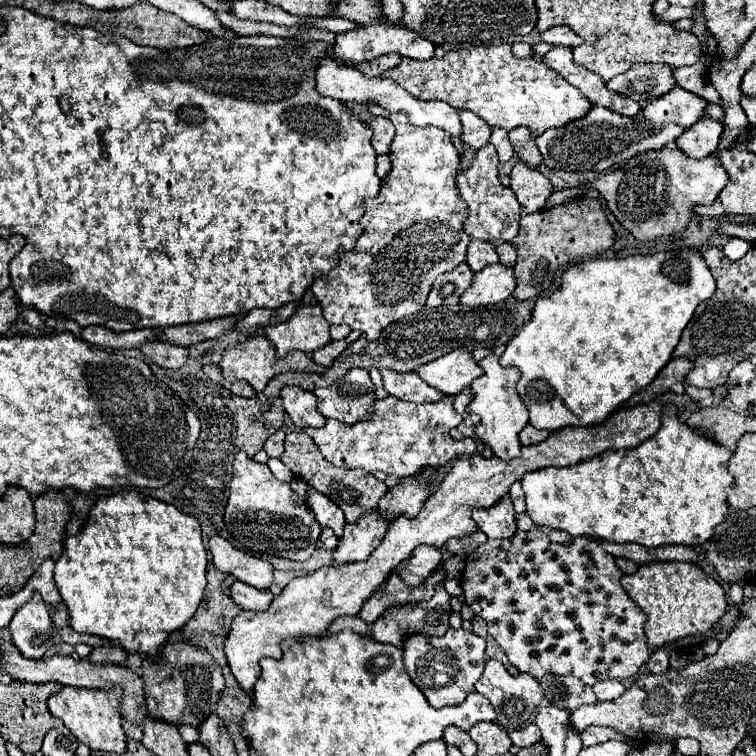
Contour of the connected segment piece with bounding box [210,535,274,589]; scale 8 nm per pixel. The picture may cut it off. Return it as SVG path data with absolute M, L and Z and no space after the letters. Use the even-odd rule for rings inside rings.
M218 535L210 539L210 551L214 555L212 563L218 571L230 573L238 581L250 583L252 587L270 589L274 581L274 567L268 561L236 549L234 545L230 545L226 539Z

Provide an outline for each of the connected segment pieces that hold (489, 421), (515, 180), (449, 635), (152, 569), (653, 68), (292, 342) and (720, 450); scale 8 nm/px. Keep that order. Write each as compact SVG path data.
M494 353L486 355L482 361L478 361L478 365L484 369L484 375L476 377L474 383L470 383L472 403L468 405L468 411L478 413L478 417L480 417L480 423L476 427L476 437L482 443L488 443L490 449L494 451L494 455L498 455L500 459L504 459L504 461L514 459L520 455L518 433L528 423L528 409L524 407L524 403L516 391L520 373L516 371L516 367L500 367L498 355L494 355Z
M516 161L512 171L510 171L512 185L510 189L514 191L518 203L528 211L540 211L546 203L546 197L552 193L550 181L534 167L528 167L524 161Z
M448 629L444 637L408 635L402 651L410 679L436 709L460 705L466 695L474 691L474 683L480 679L486 663L486 641L466 629Z
M122 491L122 493L114 493L114 495L104 495L96 501L96 505L90 509L90 515L88 515L88 521L86 525L82 527L82 531L78 535L68 535L64 539L64 551L60 555L60 559L56 561L56 571L54 571L54 579L56 579L56 585L60 589L60 595L64 599L64 603L68 605L70 609L70 625L74 631L78 633L90 633L90 635L100 635L100 637L106 637L110 641L118 641L120 647L124 647L128 653L132 651L140 651L142 655L146 657L156 657L162 649L162 645L166 643L168 639L168 633L176 631L176 629L182 629L190 617L196 613L200 601L202 601L202 591L206 587L206 549L204 549L204 543L202 543L202 537L200 537L200 523L196 517L190 517L182 511L178 511L176 507L164 503L164 501L158 501L154 497L142 497L138 491Z
M636 63L636 67L616 75L606 85L608 89L622 93L638 103L646 103L666 95L676 87L674 67L668 67L666 63Z
M304 305L298 307L288 321L268 325L260 329L260 333L272 341L272 345L276 347L276 355L284 357L290 349L312 353L324 347L330 341L328 327L330 325L322 317L320 305Z
M670 403L664 405L662 425L640 447L624 451L604 451L598 457L580 461L572 467L548 467L528 471L522 479L528 515L538 525L562 529L570 535L592 535L614 543L640 543L644 547L658 545L700 545L708 541L714 527L728 513L726 487L732 485L728 459L732 453L706 437L704 433L680 421L680 413Z

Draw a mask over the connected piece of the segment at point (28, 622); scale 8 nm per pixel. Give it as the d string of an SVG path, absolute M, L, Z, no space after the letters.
M34 593L32 599L16 611L10 621L10 633L28 659L40 659L54 643L54 627L50 619L48 605L40 599L40 593Z

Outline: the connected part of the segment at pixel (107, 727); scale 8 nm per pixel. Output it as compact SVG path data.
M62 687L60 693L50 695L48 709L54 717L62 719L64 725L76 735L78 741L86 743L96 751L126 751L126 735L122 731L122 717L118 711L122 691L120 689L86 689L86 687Z

